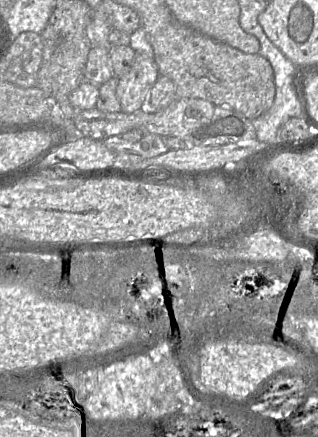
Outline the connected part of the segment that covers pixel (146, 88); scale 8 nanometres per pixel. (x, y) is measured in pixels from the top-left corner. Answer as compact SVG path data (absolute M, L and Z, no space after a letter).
M136 53L130 70L117 78L117 98L122 112L134 113L146 109L146 97L158 77L154 58Z

